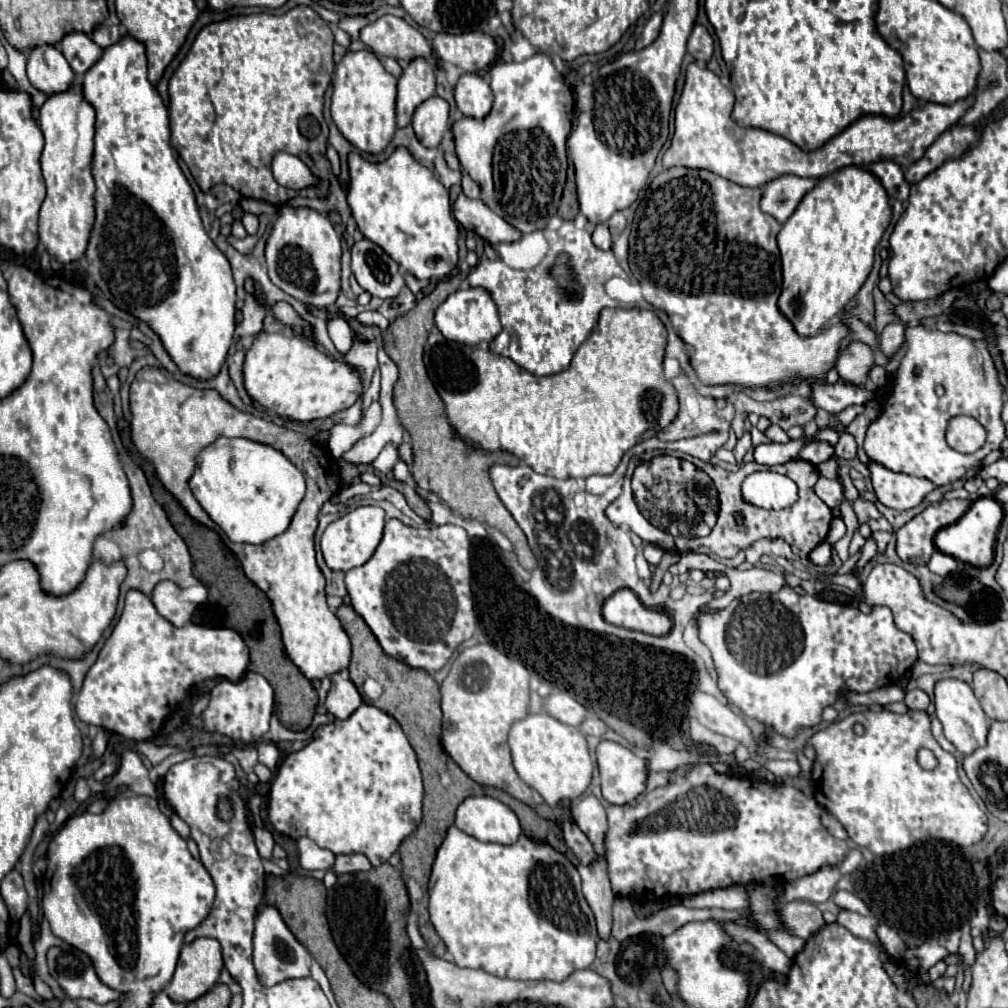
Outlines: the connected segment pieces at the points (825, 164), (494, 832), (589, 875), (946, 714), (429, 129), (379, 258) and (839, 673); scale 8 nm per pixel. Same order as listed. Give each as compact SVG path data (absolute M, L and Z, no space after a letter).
M690 63L686 69L686 81L676 105L676 131L670 149L664 153L664 167L688 167L706 169L742 187L764 187L780 175L798 175L820 179L848 165L868 165L880 159L892 159L902 167L908 167L924 157L926 149L944 133L948 127L958 123L962 115L972 107L974 95L958 99L952 105L928 103L924 107L912 109L908 115L884 117L884 115L864 115L856 119L848 129L832 137L816 151L802 151L792 141L774 135L764 129L738 127L732 119L734 95L722 81L706 67Z
M486 795L466 797L458 805L454 825L478 841L492 841L500 845L516 843L522 833L514 811Z
M604 857L596 859L588 867L576 867L580 877L582 877L582 893L596 917L598 925L598 935L600 939L610 939L610 929L612 929L612 903L616 895L612 893L608 871L606 871L606 861Z
M942 679L936 683L934 689L934 705L936 705L936 717L940 719L944 727L946 739L962 753L968 755L976 751L978 747L986 745L986 735L990 729L990 721L986 721L986 715L980 707L980 701L972 693L972 687L958 679Z
M434 95L414 113L412 127L424 147L438 147L448 129L448 103Z
M368 239L352 247L352 273L360 287L378 299L396 299L404 287L398 263L380 245Z
M784 585L778 593L748 593L748 597L742 599L734 599L730 603L728 609L716 613L716 615L702 615L700 623L698 623L698 633L700 633L700 641L710 649L712 659L714 659L714 667L716 667L716 675L718 675L718 689L722 691L722 695L736 705L746 717L756 719L760 723L764 723L766 727L774 729L776 733L792 739L796 733L800 733L806 727L814 727L822 721L822 709L828 705L834 705L840 699L840 691L856 691L856 693L868 693L874 691L878 687L884 685L894 685L898 683L898 679L914 665L914 661L918 659L916 655L916 645L912 641L912 637L904 631L900 631L894 625L894 617L892 611L888 607L872 607L870 613L862 613L858 607L844 607L838 603L826 603L826 601L818 601L816 597L804 593L798 595L792 587Z

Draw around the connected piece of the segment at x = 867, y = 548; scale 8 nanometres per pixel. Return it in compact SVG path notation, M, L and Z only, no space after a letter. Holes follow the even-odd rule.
M868 537L868 541L865 542L864 546L860 551L860 561L858 561L858 565L856 565L856 569L860 571L876 553L878 553L878 547L876 547L876 541L872 539L872 537ZM864 551L864 552L862 552Z

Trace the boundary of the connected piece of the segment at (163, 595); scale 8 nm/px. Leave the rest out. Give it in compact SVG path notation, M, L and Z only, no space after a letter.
M160 581L150 597L152 597L156 611L168 623L176 627L184 627L190 621L196 605L190 601L180 601L178 593L180 593L180 587L176 587L172 581Z

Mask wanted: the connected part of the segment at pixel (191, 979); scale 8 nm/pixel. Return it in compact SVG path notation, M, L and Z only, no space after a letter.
M200 937L184 945L170 985L164 989L176 1003L190 1003L214 987L220 977L222 949L216 939Z

